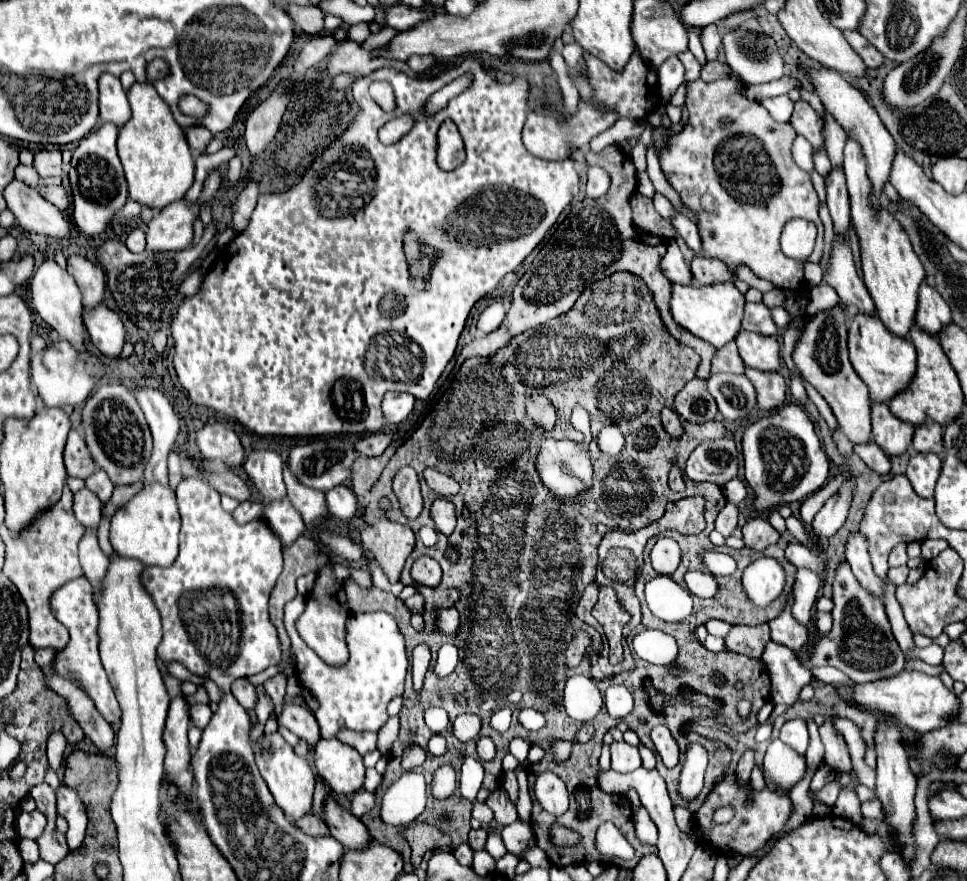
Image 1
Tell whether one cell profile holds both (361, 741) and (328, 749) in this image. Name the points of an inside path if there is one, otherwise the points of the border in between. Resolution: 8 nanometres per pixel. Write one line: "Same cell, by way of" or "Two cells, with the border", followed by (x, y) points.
Two cells, with the border (337, 738), (340, 739), (343, 743), (348, 744), (348, 746), (352, 746), (352, 748), (355, 748), (363, 757)

